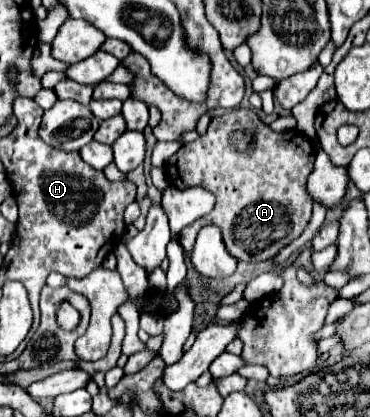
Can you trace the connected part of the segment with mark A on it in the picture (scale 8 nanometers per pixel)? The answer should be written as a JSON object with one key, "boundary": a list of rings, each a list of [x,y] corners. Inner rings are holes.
{"boundary":[[[238,108],[234,112],[222,114],[212,118],[208,132],[198,140],[184,144],[176,154],[174,160],[168,164],[168,182],[174,186],[204,186],[216,194],[216,206],[210,214],[196,220],[184,232],[198,232],[200,226],[206,222],[218,224],[224,236],[226,248],[238,248],[238,260],[244,262],[260,262],[276,256],[290,240],[298,238],[312,214],[312,202],[306,194],[306,178],[314,168],[314,144],[298,130],[286,132],[272,132],[268,124],[264,124],[254,110]],[[236,130],[252,132],[252,154],[240,154],[232,150],[232,142],[228,136]]]}

